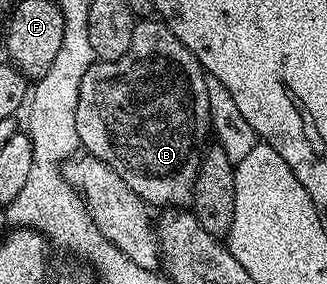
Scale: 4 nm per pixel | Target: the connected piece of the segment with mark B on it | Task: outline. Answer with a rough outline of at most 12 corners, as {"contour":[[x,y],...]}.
{"contour":[[165,22],[82,76],[81,147],[187,207],[206,71]]}

